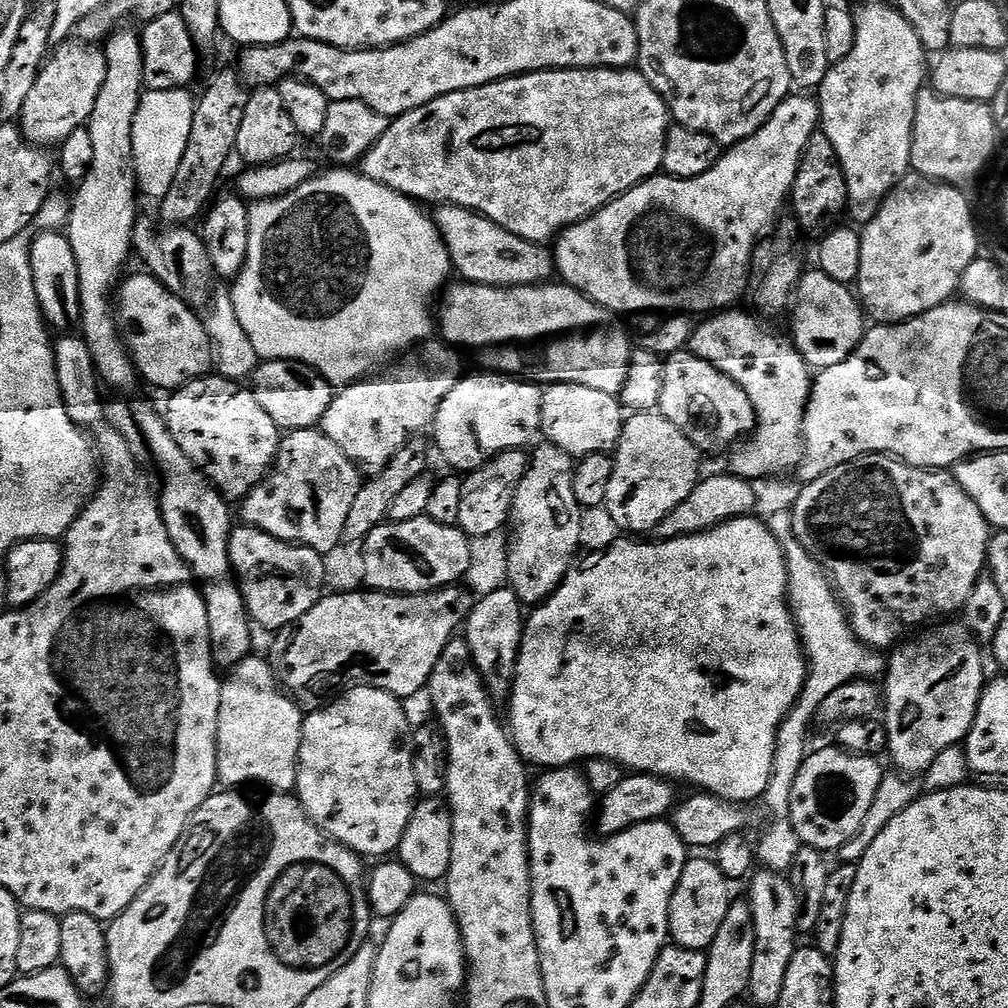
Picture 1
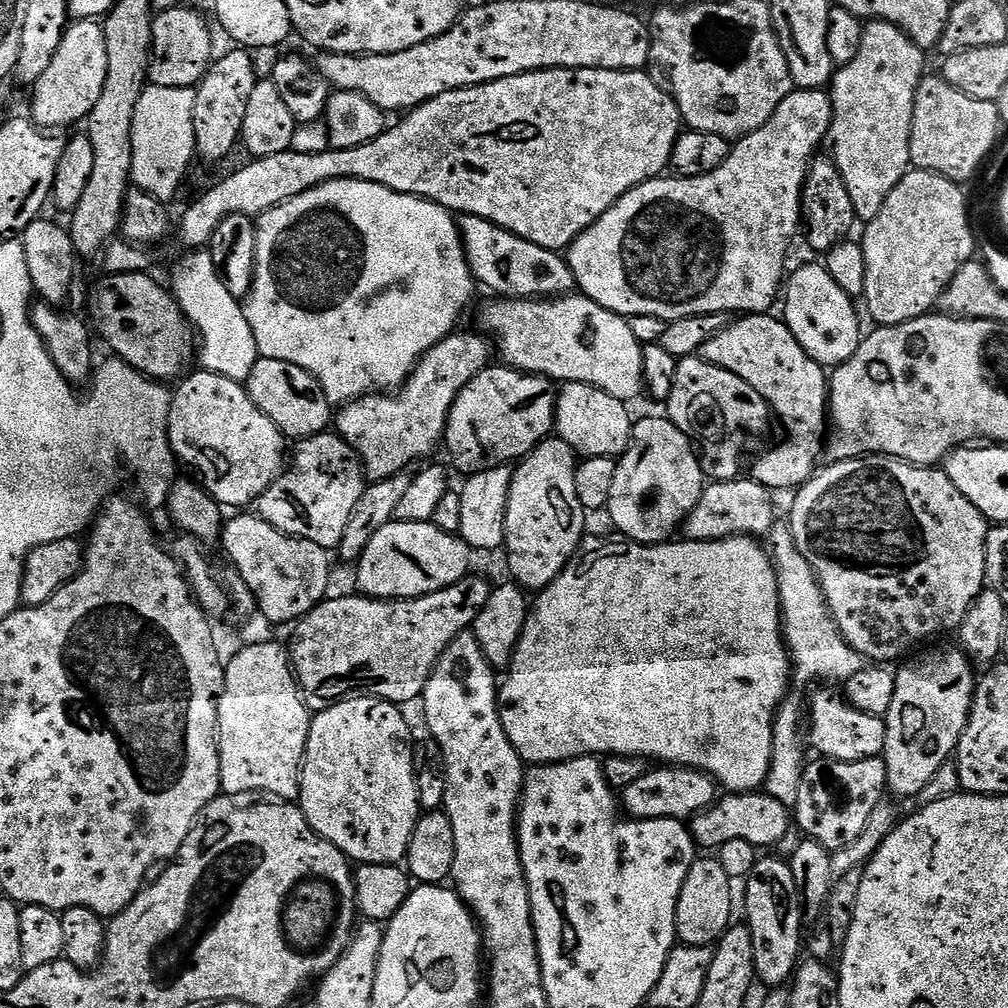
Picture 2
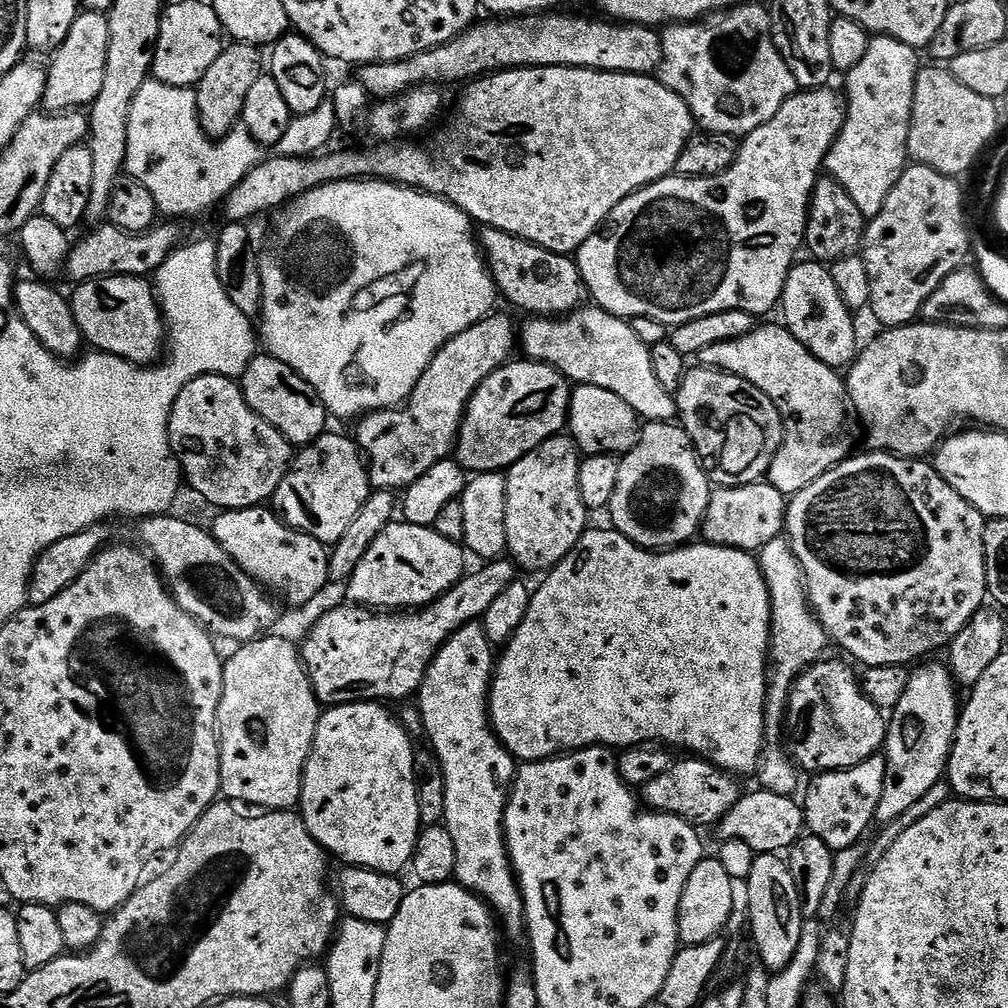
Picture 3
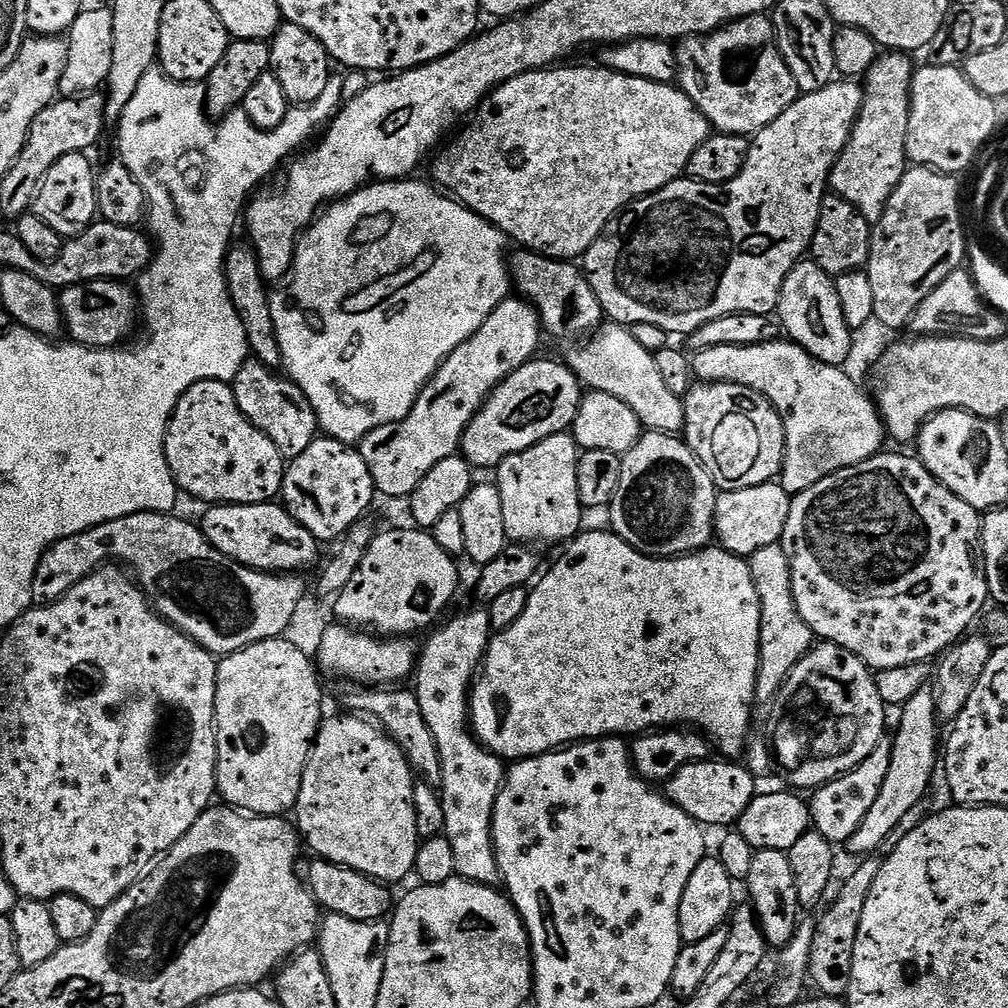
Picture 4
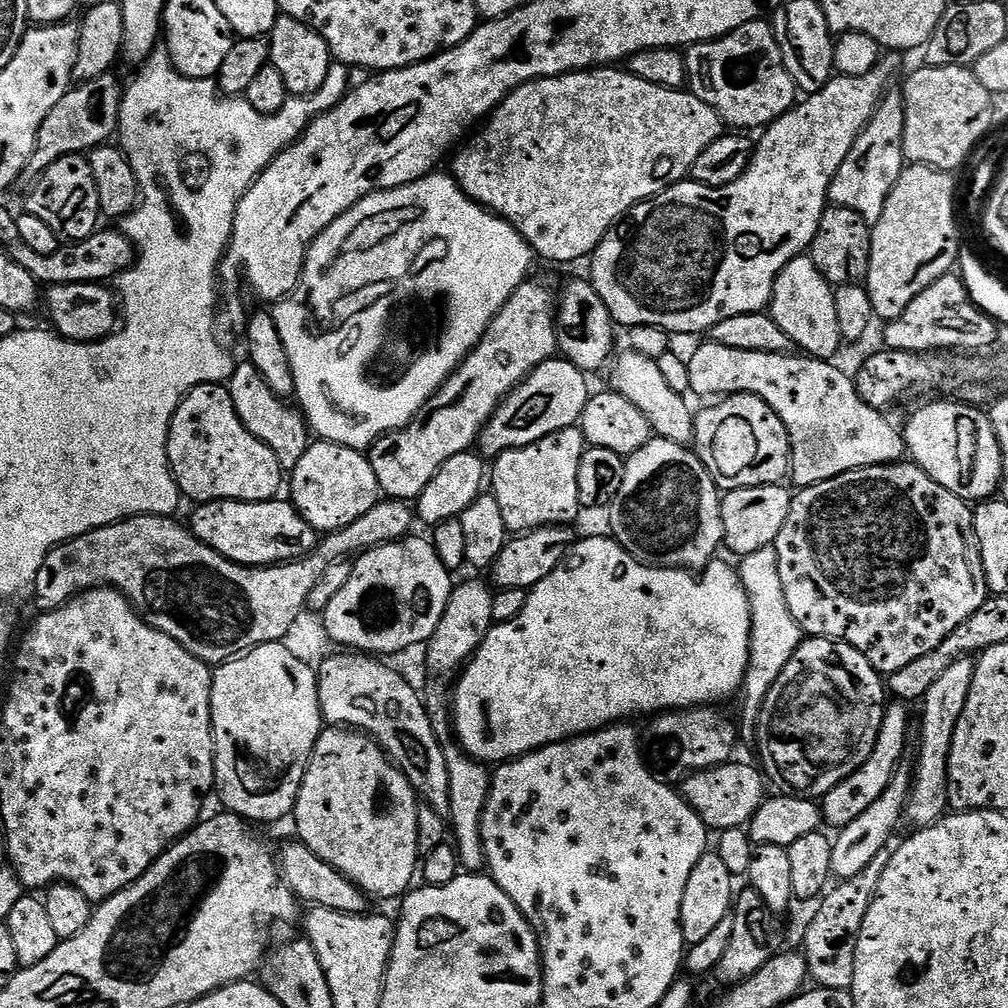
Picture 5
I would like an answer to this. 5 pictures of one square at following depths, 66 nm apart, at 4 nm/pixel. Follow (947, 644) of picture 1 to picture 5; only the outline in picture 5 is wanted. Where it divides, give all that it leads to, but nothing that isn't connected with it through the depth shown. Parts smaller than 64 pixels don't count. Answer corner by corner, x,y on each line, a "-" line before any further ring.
904,770
897,771
890,786
886,786
882,798
878,798
878,802
874,802
874,806
868,807
863,814
858,814
854,822
835,833
832,842
832,875
837,881
849,880
862,874
862,870
866,870
866,866
870,866
870,861
878,855
878,850
889,847
888,839
892,831
899,826
900,820
902,824
905,819
908,794
911,791
912,776
904,773

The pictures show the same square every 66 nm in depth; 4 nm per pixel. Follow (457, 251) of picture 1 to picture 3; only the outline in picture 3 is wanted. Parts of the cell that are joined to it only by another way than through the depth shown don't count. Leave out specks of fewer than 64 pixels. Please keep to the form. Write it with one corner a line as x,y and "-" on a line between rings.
481,227
478,243
497,293
536,318
559,318
575,312
586,300
584,279
571,255
563,256
497,228

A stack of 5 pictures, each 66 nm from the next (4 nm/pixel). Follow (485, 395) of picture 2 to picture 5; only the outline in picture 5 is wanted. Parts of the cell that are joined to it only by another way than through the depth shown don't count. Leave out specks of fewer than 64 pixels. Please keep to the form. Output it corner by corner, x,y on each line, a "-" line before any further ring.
553,358
542,362
496,407
496,413
480,432
479,455
495,458
512,448
530,446
558,430
575,428
586,410
590,395
589,377
569,360

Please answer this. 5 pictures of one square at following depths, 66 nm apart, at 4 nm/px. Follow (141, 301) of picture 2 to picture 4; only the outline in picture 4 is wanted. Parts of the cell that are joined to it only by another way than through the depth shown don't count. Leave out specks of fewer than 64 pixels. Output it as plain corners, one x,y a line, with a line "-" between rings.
95,280
89,284
75,284
59,293
64,326
77,344
88,348
115,348
138,324
138,296
128,289
127,283
118,280

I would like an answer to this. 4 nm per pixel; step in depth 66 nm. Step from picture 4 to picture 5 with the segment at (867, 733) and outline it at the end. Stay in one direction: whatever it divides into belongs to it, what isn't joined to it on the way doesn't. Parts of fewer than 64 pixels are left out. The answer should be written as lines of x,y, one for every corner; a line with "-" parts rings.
821,636
801,639
794,658
790,658
790,662
786,662
786,670
782,670
782,674
778,674
778,682
774,682
774,686
770,686
770,694
766,694
766,702
760,708
760,722
758,725
760,761
758,761
758,764
763,775
771,783
773,780
780,787
777,789
781,793
805,798
823,798
830,790
834,790
834,786
838,786
838,782
842,782
850,774
854,774
860,769
866,762
866,758
870,758
870,754
878,742
878,730
882,726
882,718
886,707
884,696
886,697
886,684
881,673
876,672
874,666
870,666
870,662
865,656
858,650
854,650
854,646
843,644
841,640
827,640

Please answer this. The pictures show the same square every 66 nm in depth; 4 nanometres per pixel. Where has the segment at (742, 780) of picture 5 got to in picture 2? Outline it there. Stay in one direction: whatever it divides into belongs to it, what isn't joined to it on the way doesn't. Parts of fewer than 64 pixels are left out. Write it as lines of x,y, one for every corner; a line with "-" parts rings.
656,766
642,774
636,782
630,782
622,790
622,808
633,820
691,821
699,812
705,812
718,799
717,781
694,768

